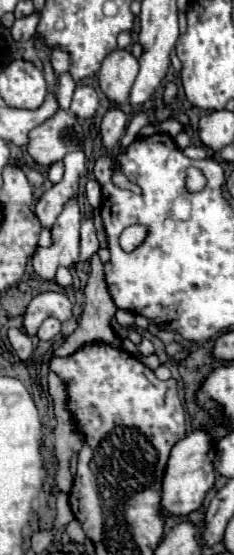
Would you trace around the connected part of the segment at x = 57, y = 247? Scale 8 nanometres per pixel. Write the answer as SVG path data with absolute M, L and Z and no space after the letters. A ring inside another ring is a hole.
M71 200L57 218L57 228L51 228L53 244L33 252L35 272L39 276L43 274L43 280L53 280L57 268L69 268L79 262L79 222L81 214L77 200Z

